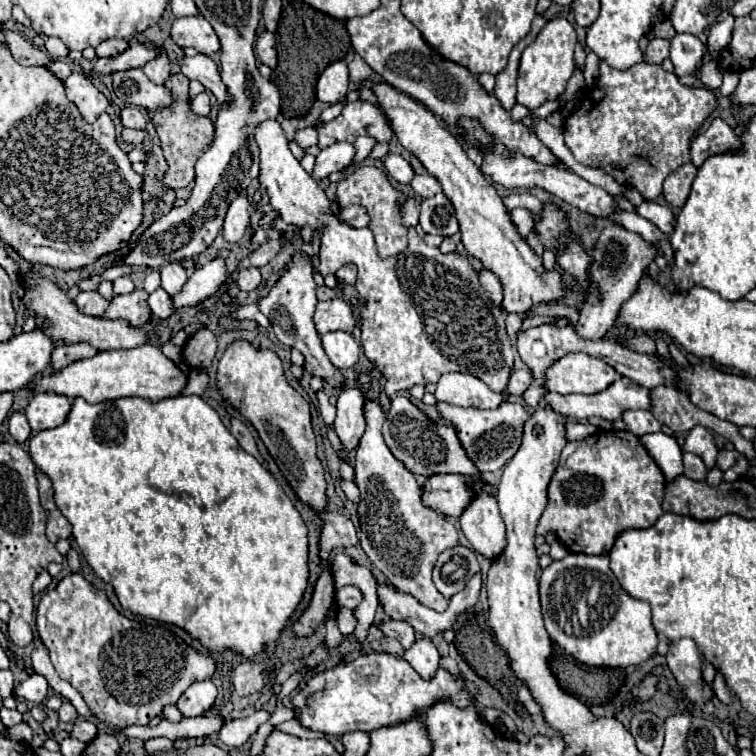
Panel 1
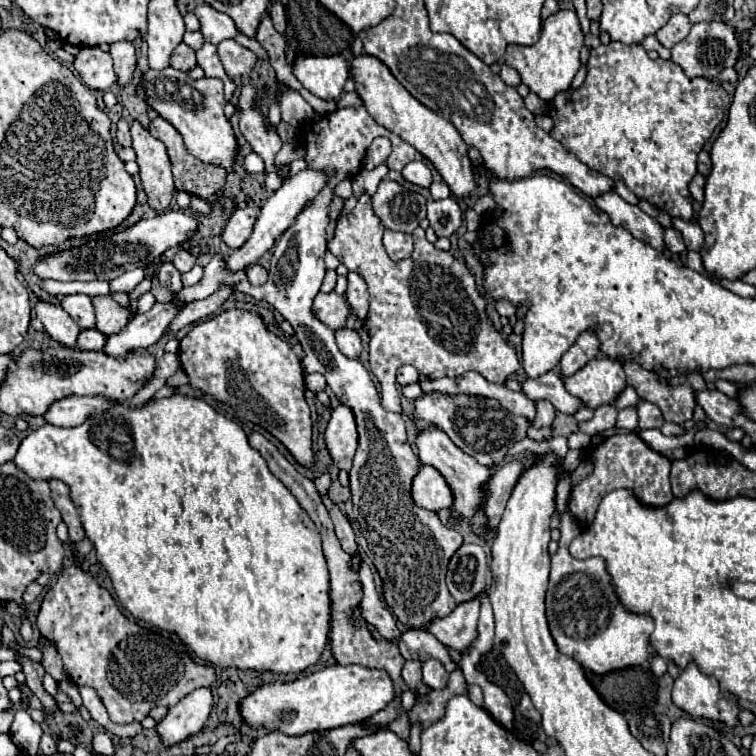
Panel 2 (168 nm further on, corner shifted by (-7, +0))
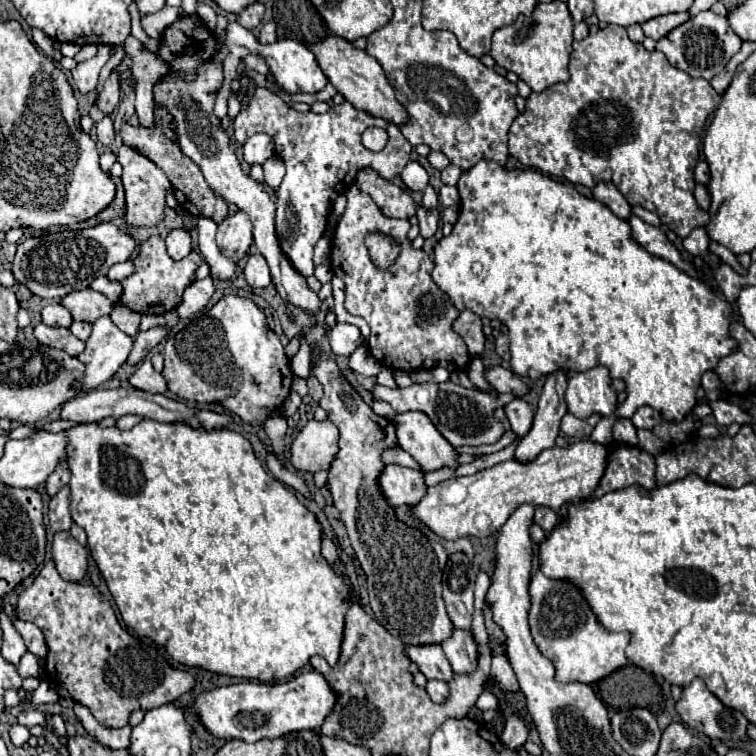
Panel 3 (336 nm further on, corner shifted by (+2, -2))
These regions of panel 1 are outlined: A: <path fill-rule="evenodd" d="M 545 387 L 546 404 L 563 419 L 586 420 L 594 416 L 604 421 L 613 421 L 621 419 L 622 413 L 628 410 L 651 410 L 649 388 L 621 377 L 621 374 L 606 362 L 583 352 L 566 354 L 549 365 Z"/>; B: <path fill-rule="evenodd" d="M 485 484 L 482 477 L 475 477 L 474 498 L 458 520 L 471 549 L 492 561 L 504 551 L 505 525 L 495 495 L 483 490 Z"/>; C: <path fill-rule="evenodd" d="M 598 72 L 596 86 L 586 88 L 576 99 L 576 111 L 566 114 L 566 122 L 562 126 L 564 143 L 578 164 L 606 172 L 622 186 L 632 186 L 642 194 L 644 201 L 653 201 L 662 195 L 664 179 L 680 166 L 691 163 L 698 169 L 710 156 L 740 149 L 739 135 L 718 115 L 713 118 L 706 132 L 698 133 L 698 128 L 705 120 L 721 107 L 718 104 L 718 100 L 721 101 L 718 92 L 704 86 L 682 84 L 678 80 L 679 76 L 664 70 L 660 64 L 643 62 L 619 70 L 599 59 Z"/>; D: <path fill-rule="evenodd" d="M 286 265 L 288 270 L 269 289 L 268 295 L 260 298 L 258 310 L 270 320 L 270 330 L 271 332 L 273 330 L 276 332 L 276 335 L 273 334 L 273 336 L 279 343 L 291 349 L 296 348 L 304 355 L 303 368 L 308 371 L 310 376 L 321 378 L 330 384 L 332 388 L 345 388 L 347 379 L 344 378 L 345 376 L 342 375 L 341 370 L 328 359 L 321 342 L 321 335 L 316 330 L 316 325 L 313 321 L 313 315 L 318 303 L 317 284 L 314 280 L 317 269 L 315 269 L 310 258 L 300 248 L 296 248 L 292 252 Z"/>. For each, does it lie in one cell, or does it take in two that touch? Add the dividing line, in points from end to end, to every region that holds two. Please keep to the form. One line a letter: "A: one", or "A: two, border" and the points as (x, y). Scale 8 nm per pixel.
A: two, border (621, 377), (596, 393), (574, 392), (562, 394), (555, 391), (547, 391)
B: one
C: two, border (697, 132), (690, 141), (691, 162)
D: one

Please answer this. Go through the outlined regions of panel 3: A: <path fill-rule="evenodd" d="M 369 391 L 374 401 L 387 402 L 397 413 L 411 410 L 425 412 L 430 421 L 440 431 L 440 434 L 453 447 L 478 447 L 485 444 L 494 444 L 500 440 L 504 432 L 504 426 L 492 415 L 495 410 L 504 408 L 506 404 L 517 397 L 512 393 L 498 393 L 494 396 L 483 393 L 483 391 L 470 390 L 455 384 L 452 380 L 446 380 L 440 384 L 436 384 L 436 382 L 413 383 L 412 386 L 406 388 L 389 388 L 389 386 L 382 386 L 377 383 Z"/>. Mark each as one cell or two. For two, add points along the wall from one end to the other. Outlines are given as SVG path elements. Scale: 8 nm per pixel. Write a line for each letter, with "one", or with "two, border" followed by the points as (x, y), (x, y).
A: one

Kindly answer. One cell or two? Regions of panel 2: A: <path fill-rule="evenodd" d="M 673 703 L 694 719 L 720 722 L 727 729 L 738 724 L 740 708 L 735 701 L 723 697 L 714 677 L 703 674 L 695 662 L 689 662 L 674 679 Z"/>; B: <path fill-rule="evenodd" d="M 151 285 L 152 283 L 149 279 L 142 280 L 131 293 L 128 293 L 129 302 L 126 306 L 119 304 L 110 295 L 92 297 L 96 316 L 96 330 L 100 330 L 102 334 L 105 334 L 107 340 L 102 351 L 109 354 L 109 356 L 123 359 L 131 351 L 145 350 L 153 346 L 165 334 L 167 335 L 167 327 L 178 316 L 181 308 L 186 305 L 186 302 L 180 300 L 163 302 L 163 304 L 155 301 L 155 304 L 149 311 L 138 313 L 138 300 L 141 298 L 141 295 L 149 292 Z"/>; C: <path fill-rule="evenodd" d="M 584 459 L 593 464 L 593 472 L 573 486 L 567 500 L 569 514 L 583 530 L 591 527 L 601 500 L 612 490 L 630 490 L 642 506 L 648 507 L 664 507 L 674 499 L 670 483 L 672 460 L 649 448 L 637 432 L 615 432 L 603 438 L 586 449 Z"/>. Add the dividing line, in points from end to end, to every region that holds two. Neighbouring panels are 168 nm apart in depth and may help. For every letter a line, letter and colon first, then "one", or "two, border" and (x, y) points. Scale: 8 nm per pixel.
A: one
B: two, border (137, 313), (123, 329), (106, 337)
C: one

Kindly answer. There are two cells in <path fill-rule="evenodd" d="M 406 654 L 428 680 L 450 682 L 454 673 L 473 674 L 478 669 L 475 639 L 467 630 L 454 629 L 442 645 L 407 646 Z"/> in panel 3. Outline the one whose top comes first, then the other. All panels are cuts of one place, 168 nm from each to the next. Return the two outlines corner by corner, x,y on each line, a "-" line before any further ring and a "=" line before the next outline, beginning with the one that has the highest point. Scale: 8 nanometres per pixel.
454,629
442,649
456,674
473,674
478,669
478,651
475,639
467,630
=
441,645
407,646
406,654
411,663
416,663
419,672
428,680
450,682
454,676
452,667

